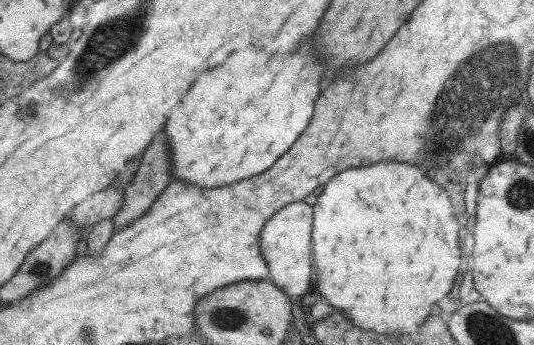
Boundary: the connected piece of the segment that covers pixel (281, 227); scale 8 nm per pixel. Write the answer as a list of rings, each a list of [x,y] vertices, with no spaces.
[[[305,201],[292,202],[271,215],[259,232],[259,250],[267,262],[270,282],[285,294],[304,296],[310,284],[313,265],[312,249],[313,208]]]

